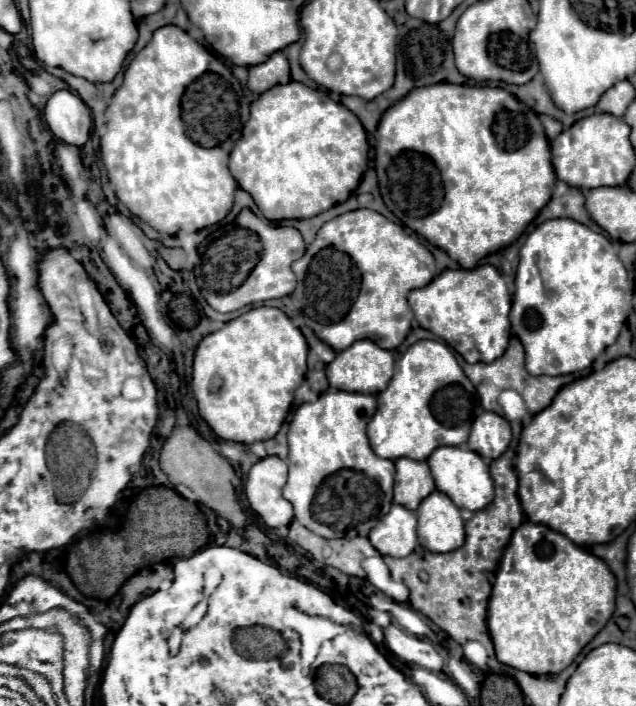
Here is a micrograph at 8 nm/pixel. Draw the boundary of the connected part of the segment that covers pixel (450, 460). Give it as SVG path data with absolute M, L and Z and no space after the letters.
M440 446L436 448L430 458L428 466L432 470L432 478L436 482L436 490L444 492L458 508L466 508L470 512L486 508L494 500L494 482L488 472L488 464L478 458L466 446Z

